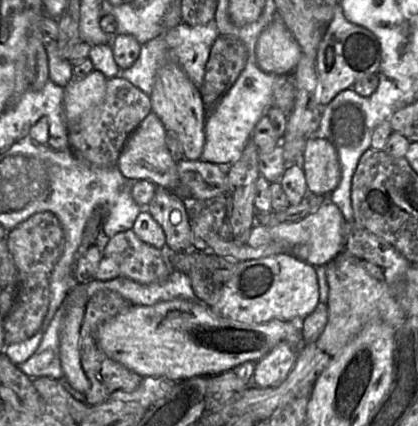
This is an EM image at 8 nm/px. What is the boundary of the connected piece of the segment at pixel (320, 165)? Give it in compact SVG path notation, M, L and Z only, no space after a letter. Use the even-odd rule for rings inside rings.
M311 137L302 159L309 192L316 195L330 194L341 179L341 167L334 146L322 137Z

